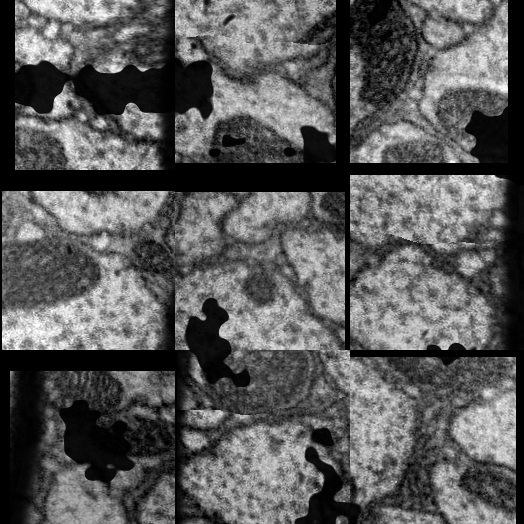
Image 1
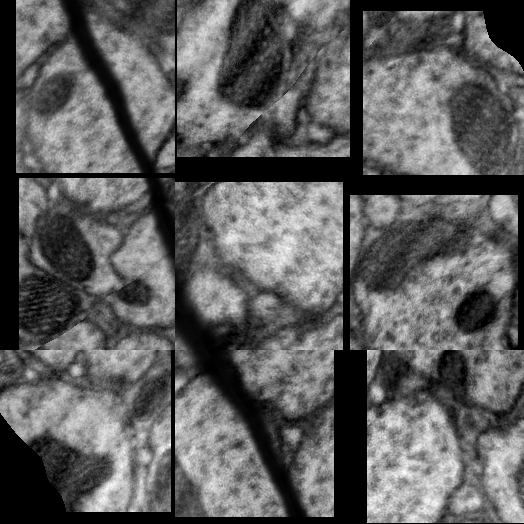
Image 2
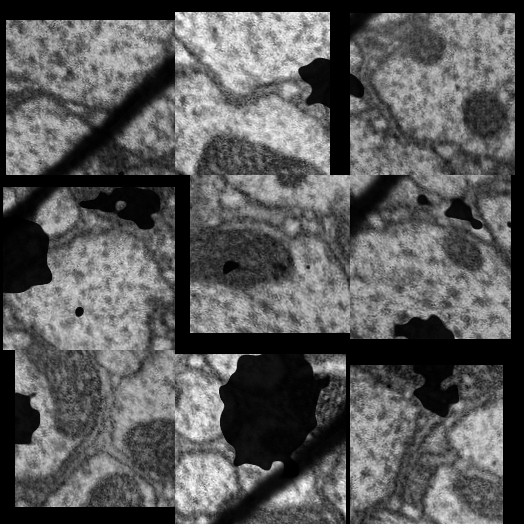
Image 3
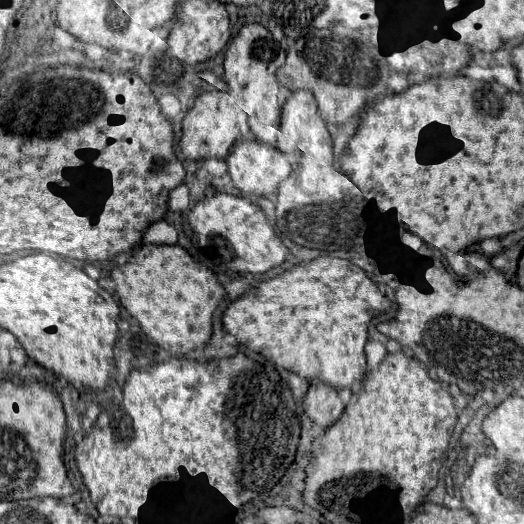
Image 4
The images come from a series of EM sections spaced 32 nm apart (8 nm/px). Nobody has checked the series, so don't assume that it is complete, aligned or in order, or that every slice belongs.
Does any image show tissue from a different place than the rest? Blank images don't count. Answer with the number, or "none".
none

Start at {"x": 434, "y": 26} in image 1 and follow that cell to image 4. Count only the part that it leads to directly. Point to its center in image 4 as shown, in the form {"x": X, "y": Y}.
{"x": 324, "y": 405}

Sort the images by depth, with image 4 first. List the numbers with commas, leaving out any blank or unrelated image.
4, 3, 2, 1

